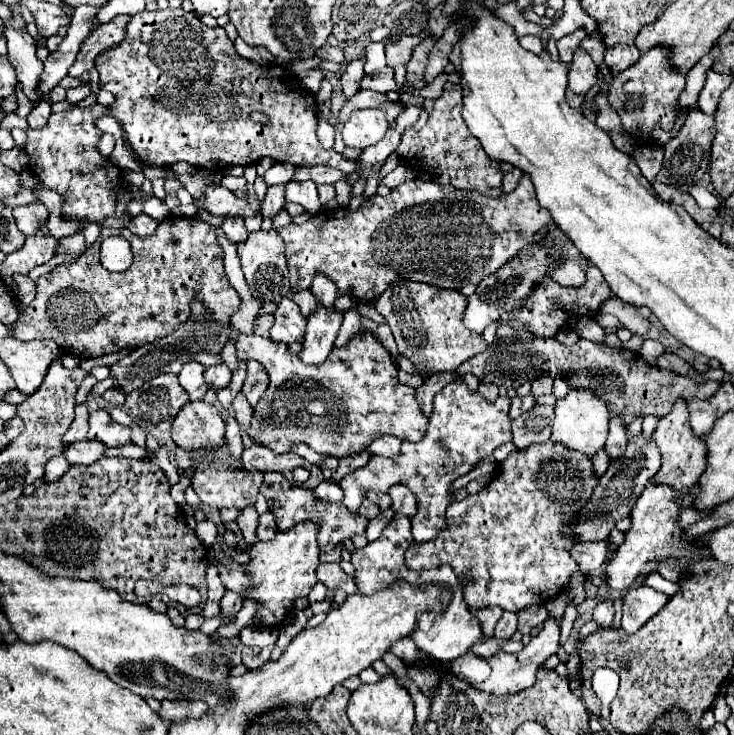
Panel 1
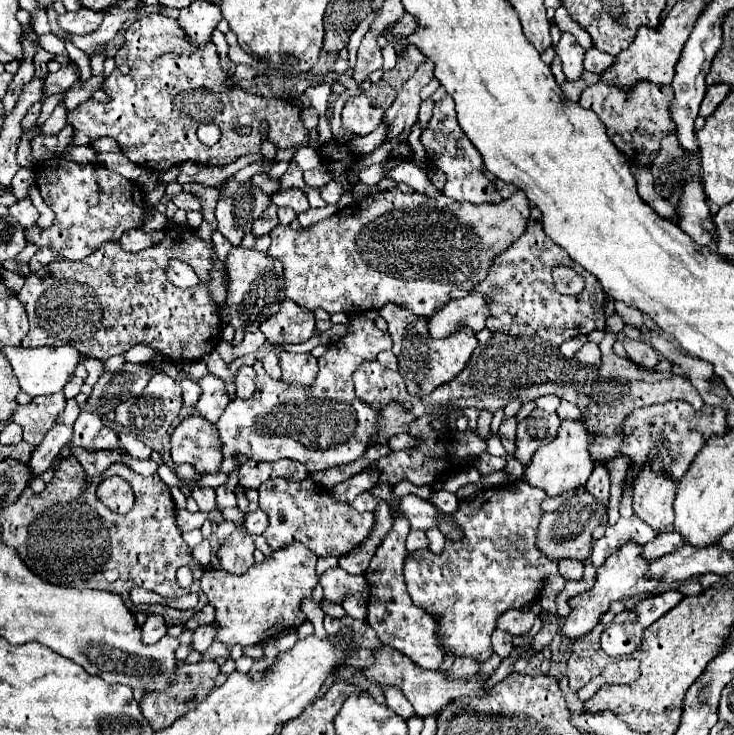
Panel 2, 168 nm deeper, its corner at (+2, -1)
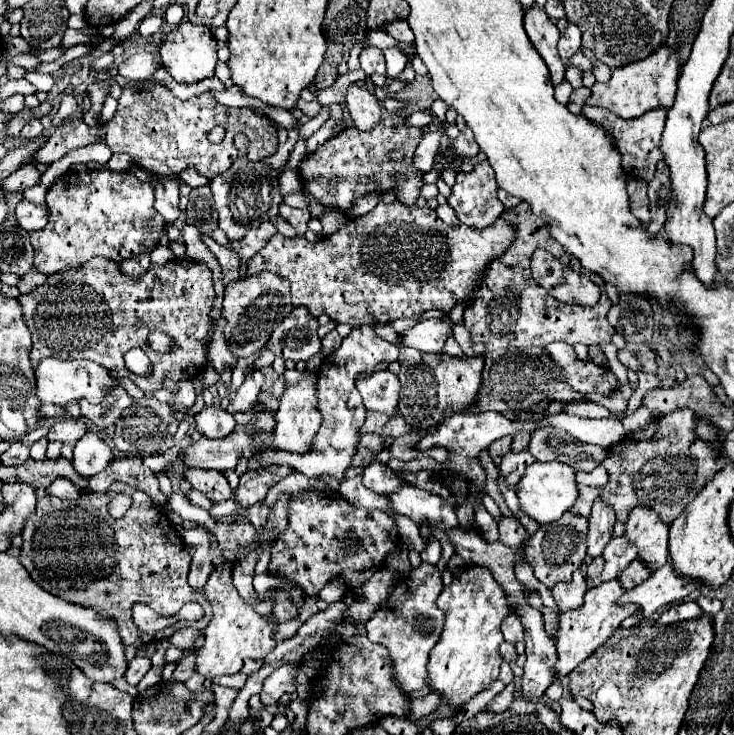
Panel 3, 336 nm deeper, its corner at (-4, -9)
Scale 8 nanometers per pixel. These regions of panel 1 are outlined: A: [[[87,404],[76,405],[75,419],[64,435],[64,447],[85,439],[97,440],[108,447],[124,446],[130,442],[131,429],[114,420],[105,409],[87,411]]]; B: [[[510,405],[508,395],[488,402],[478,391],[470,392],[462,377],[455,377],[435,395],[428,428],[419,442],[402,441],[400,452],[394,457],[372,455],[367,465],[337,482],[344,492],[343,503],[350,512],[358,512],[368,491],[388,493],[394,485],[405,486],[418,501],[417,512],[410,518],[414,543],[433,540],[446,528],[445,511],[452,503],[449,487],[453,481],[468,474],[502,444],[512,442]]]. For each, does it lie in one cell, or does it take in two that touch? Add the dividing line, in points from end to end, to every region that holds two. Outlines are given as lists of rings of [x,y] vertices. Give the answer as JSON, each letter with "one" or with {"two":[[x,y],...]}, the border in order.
{"A":{"two":[[89,412],[87,415],[87,438]]},"B":"one"}

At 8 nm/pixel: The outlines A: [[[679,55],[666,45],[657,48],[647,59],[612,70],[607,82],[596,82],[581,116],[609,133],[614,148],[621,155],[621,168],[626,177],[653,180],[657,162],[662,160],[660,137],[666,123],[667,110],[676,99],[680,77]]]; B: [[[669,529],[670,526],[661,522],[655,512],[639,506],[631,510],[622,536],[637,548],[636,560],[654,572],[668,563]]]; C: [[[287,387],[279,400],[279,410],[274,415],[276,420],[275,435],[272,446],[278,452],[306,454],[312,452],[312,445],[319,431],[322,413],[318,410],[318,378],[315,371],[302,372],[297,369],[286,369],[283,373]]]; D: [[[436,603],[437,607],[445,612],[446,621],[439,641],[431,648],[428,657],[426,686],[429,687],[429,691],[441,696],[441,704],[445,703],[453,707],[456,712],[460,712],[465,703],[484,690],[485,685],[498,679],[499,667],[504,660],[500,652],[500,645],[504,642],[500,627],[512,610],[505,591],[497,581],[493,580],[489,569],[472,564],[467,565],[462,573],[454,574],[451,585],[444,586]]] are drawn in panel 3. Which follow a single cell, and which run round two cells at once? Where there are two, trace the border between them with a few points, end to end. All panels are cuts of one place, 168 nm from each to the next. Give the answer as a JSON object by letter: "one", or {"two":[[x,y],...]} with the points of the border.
{"A":{"two":[[586,104],[606,108],[622,119],[631,119],[658,107],[666,110]]},"B":"one","C":"one","D":"one"}

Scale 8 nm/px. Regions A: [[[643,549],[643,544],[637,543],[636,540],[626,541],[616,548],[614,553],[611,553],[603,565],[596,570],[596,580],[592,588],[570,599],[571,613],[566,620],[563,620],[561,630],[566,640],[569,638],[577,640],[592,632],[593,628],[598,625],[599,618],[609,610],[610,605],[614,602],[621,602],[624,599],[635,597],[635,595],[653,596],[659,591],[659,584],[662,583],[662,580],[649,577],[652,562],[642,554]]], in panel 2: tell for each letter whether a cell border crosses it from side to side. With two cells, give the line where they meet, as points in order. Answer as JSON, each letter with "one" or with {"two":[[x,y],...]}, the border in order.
{"A":"one"}

